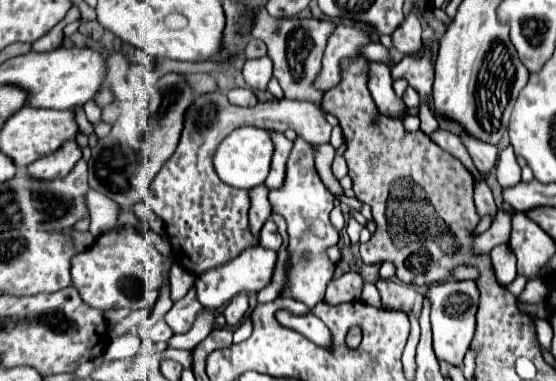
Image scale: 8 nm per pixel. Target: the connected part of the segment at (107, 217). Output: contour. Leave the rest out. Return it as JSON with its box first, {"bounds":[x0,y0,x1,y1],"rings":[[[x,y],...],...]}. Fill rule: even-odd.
{"bounds":[86,190,120,236],"rings":[[[90,190],[86,196],[86,202],[90,208],[90,216],[94,218],[94,236],[100,236],[116,228],[120,206],[114,200],[106,198],[104,194],[98,194],[96,190]]]}

